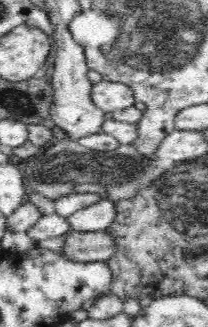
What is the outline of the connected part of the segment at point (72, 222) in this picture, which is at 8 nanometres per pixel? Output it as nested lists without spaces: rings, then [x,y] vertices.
[[[101,198],[101,201],[79,209],[66,220],[75,232],[98,232],[109,229],[115,218],[115,202]]]

